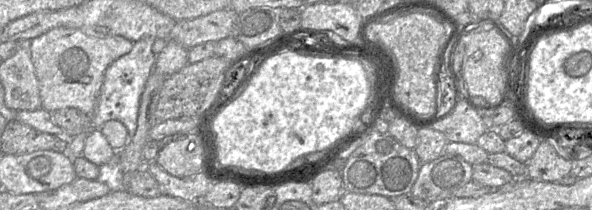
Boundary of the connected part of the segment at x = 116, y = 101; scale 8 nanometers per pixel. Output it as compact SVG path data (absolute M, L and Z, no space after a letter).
M149 36L134 42L129 53L121 56L108 66L92 118L94 128L100 128L109 120L119 120L127 128L129 140L134 136L137 129L141 95L156 62L156 55L152 51L155 39L156 37Z

